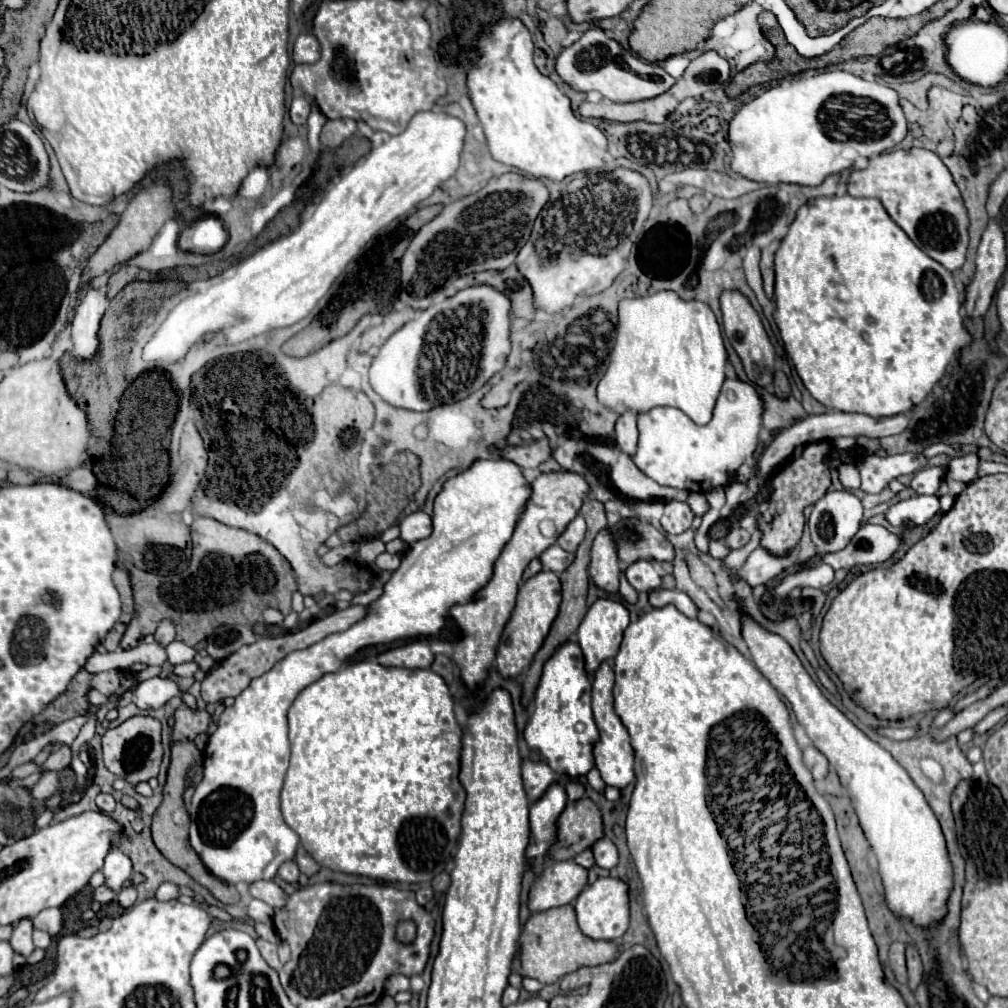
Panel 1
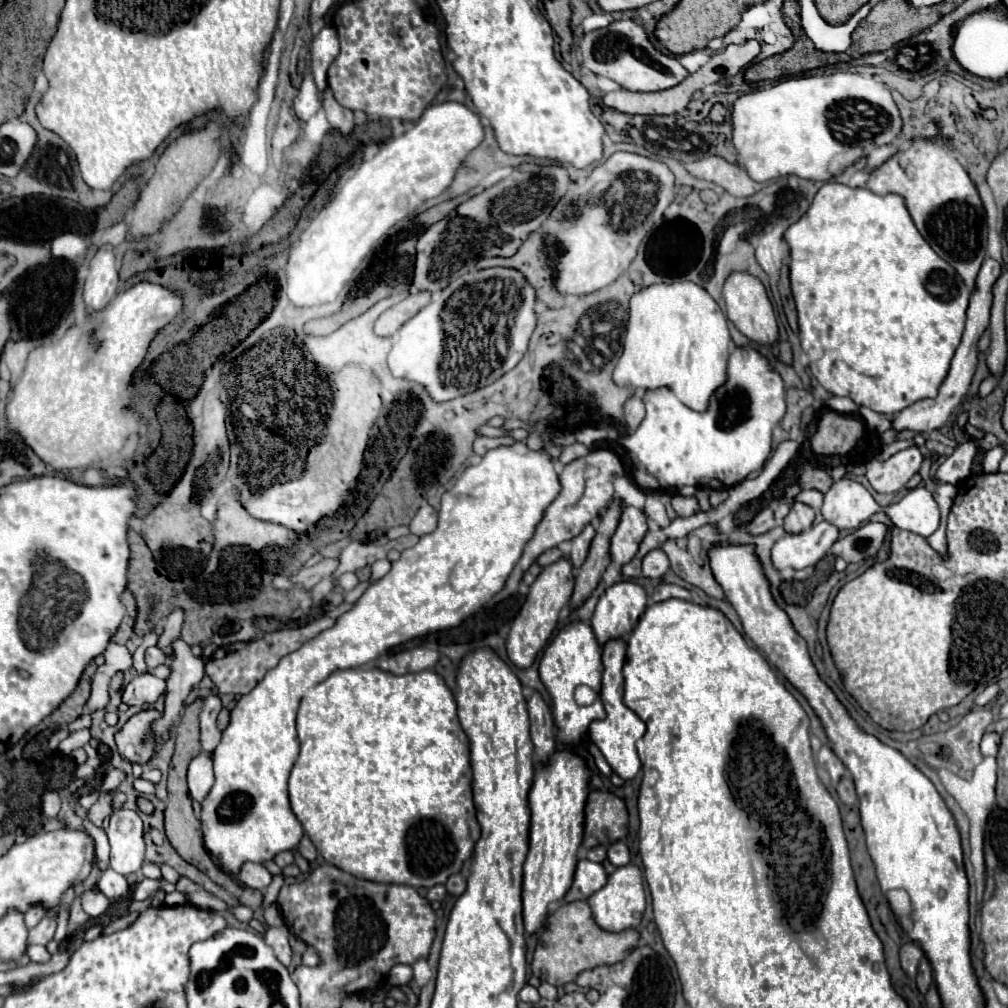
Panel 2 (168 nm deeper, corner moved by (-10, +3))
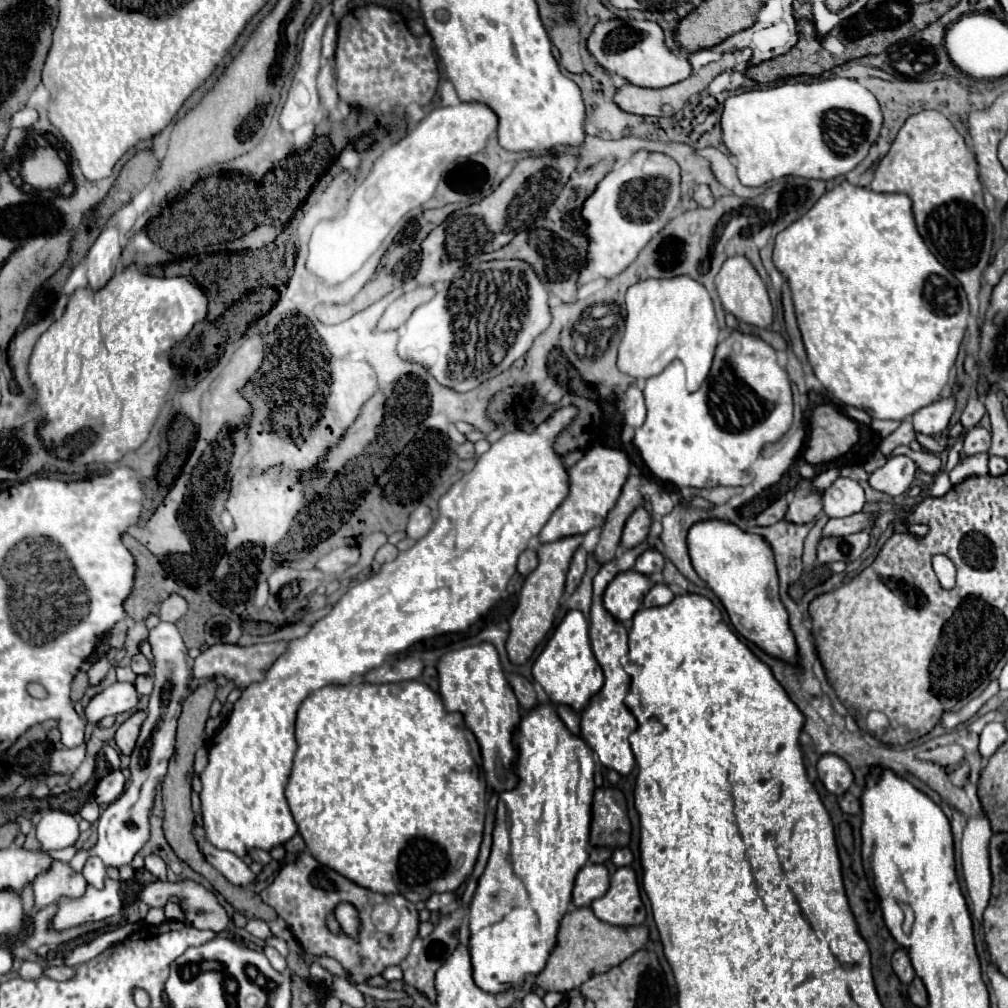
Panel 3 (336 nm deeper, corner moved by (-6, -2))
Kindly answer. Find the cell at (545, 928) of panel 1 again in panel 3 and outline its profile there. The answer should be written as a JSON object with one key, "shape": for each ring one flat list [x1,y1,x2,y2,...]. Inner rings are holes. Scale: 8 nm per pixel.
{"shape":[[590,907,572,909,564,915,558,931,558,943,544,967,544,971,536,977,536,985,546,991,560,991,568,993,578,989,590,975,606,973,614,965,620,965,624,959,632,957,638,949,642,949,648,941,648,927,634,925,634,927,616,927,610,923,600,921,594,917]]}

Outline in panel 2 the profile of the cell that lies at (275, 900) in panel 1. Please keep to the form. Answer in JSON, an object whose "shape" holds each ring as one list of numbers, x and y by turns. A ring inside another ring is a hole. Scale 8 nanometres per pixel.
{"shape":[[246,862,242,866,238,878,254,890,262,890,262,888,270,886,270,882,272,882,272,874,262,864,252,864,252,862]]}

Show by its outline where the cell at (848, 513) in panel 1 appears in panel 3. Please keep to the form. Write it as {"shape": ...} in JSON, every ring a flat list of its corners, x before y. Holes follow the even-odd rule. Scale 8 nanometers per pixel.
{"shape":[[838,477,822,495,824,513,828,517,848,517,862,511,866,499,864,489,858,481,848,477]]}

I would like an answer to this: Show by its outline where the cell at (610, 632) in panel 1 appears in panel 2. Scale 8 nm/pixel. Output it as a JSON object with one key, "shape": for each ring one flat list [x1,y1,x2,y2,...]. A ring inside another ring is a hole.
{"shape":[[618,582,600,596,594,616,592,630,598,644,606,644,614,638,624,638,634,630,638,618,646,608,646,592,640,584]]}

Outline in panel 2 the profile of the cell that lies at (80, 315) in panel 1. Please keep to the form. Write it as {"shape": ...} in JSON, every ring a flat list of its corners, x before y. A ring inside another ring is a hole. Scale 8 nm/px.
{"shape":[[102,246,90,262,90,274,84,284,84,304,88,314,96,314,118,294,118,270,112,246]]}

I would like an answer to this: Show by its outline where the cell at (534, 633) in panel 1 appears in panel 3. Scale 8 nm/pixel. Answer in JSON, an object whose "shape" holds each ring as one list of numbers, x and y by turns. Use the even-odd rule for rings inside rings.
{"shape":[[572,535,572,537,558,539,554,543,542,543,536,549,538,569,534,569,534,573,530,573,526,577,526,581,522,585,522,591,520,591,518,607,510,617,510,637,506,641,506,651,508,651,508,657,514,665,526,663,526,659,534,653,536,645,550,631,550,627,554,623,554,613,556,613,560,597,564,593,564,583,566,583,566,573,568,573,570,559,572,559,574,551,580,545,582,545,582,535]]}

